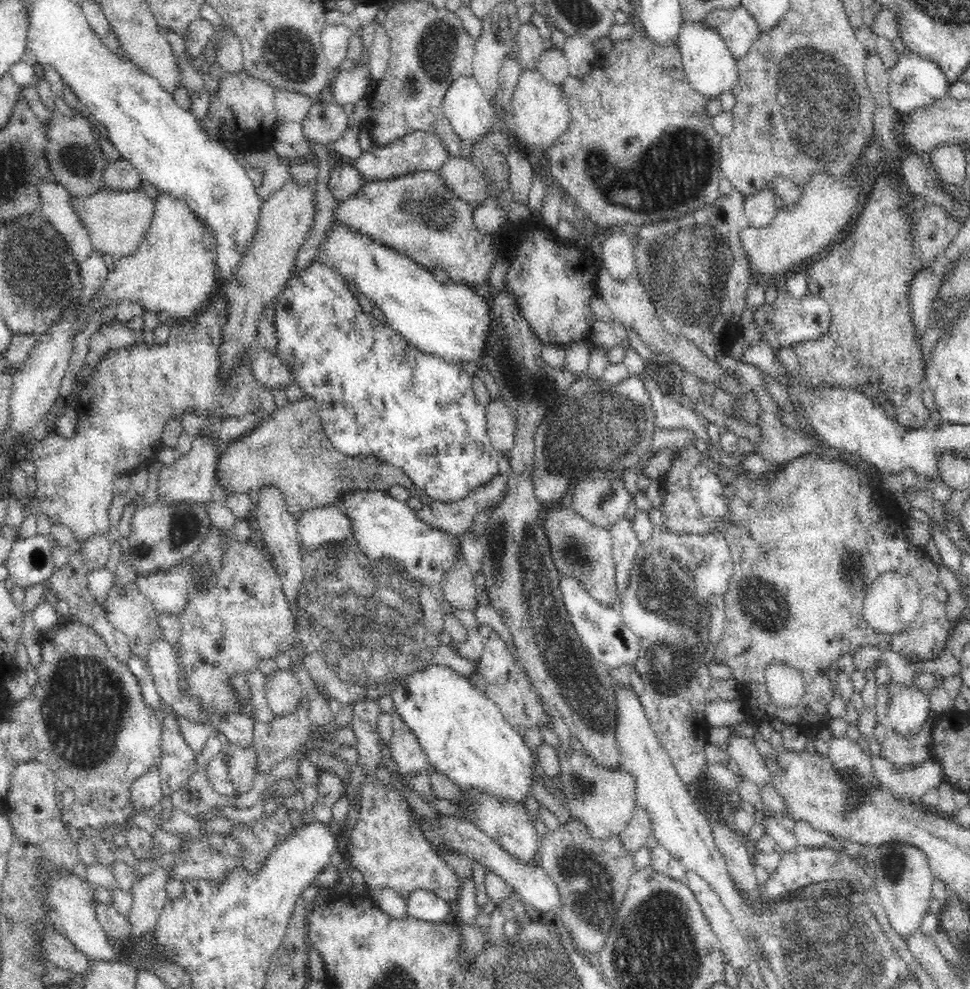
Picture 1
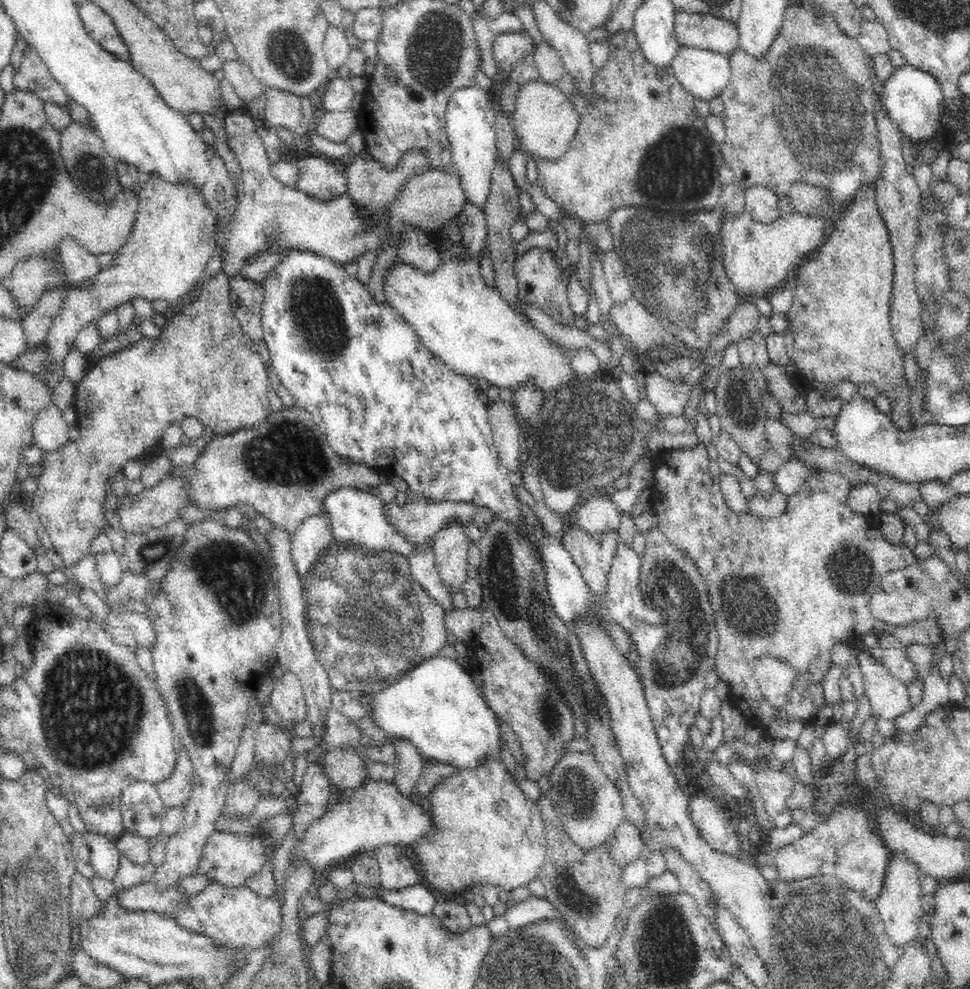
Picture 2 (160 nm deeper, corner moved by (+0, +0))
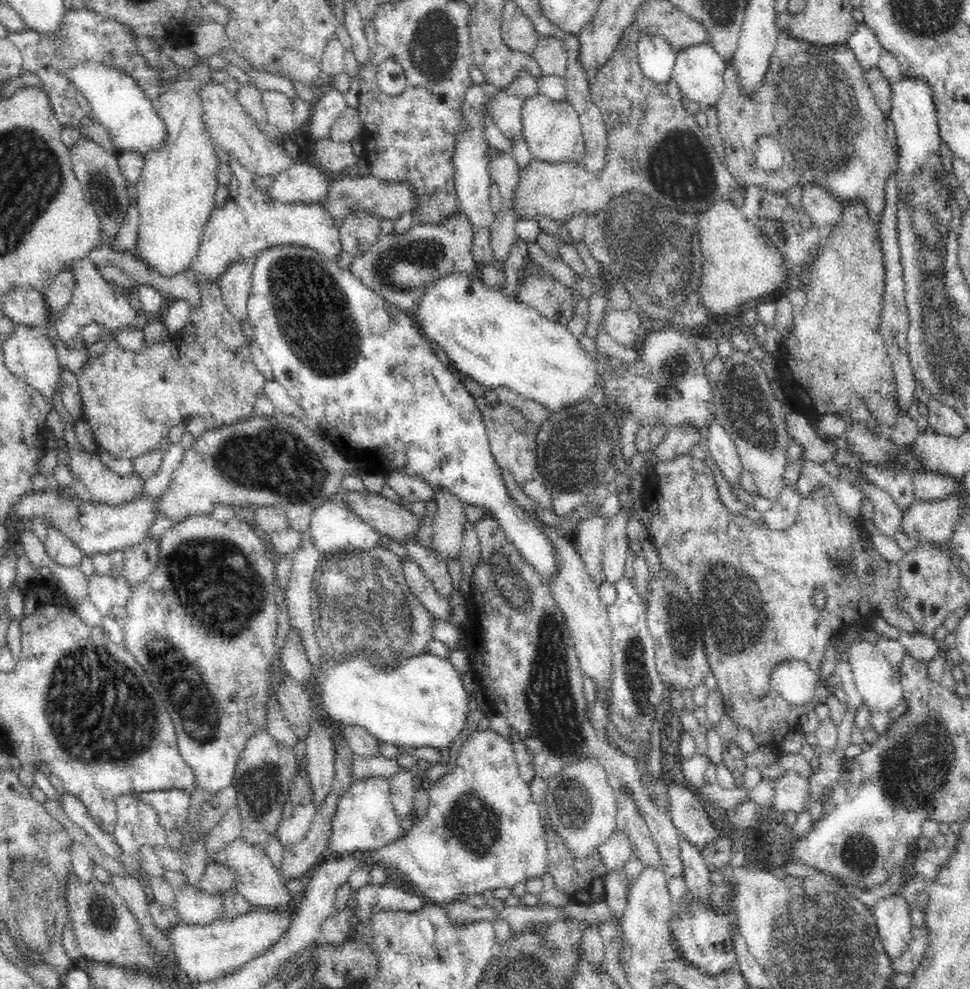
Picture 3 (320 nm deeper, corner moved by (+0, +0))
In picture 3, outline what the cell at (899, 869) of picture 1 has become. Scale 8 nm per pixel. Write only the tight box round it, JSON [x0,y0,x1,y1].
[872,891,912,960]

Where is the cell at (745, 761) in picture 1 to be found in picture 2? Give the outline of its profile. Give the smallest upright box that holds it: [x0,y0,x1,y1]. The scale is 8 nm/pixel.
[748,759,796,818]

